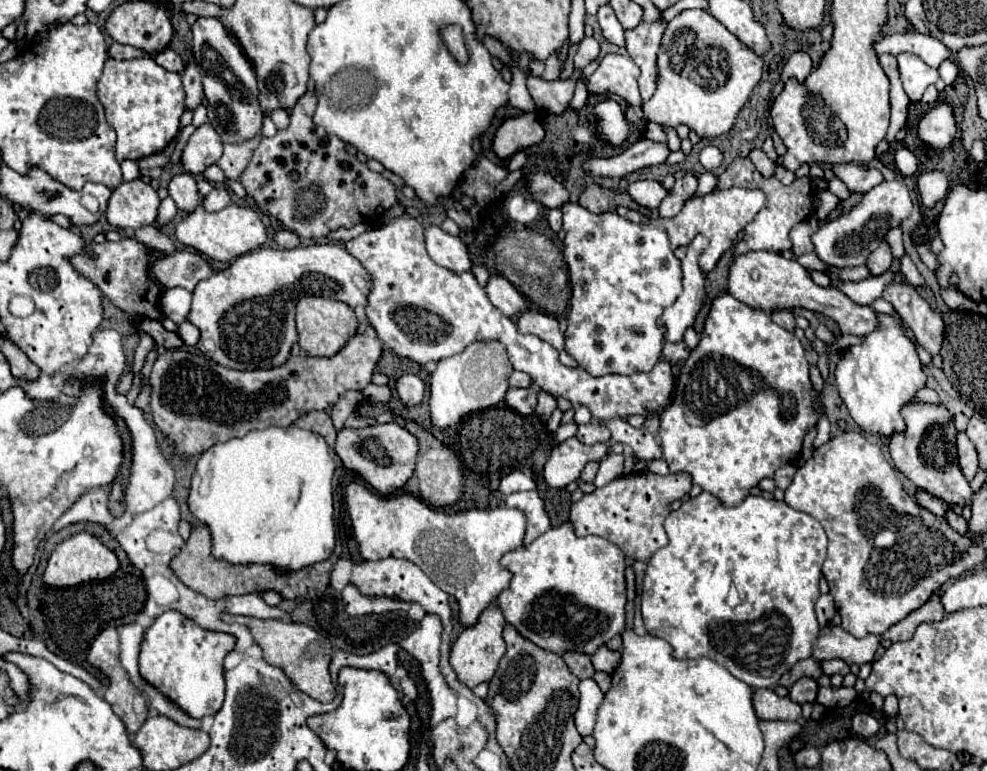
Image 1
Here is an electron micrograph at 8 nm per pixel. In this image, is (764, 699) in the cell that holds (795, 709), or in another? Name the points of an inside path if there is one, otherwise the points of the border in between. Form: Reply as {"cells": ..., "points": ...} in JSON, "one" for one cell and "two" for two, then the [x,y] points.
{"cells":"one","points":[[780,707]]}

